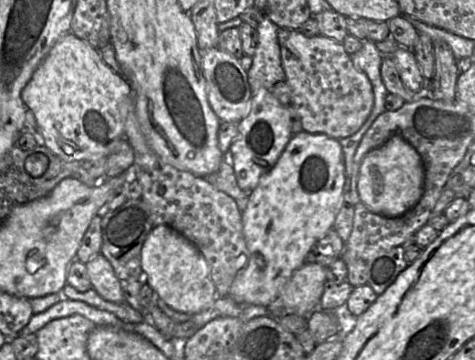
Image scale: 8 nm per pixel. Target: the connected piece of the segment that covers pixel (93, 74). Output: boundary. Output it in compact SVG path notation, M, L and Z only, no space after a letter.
M66 33L54 44L21 91L21 99L32 111L43 143L65 161L84 161L108 156L124 137L124 122L133 105L133 90L129 82L115 73L102 60L99 50Z

